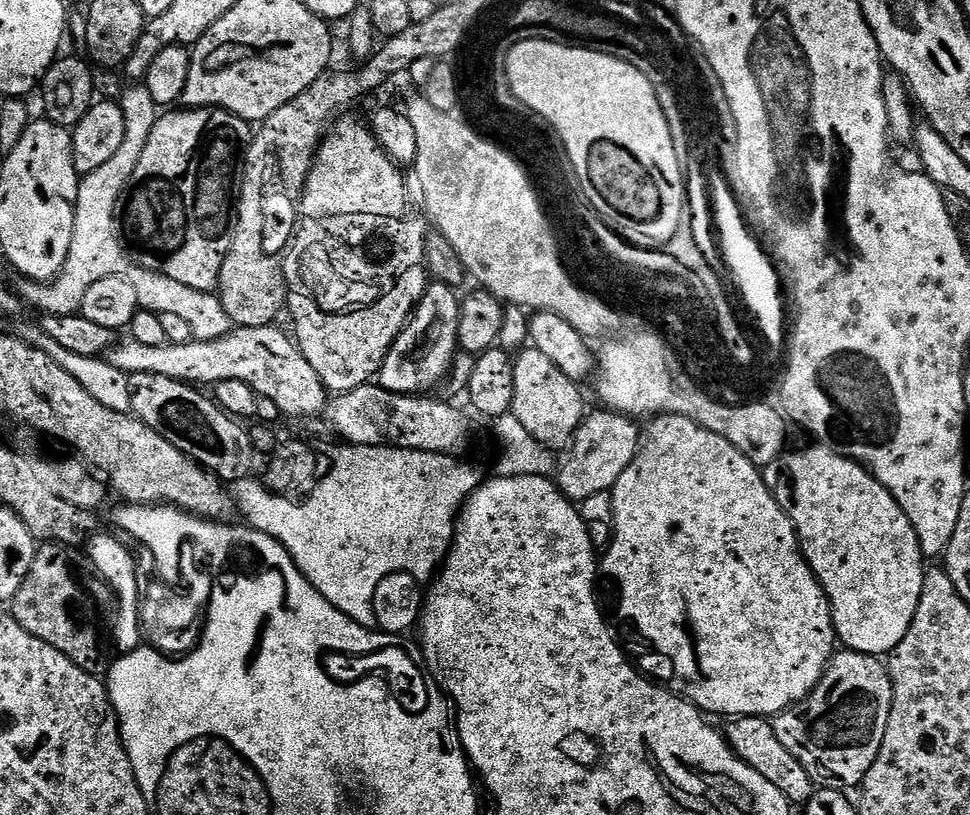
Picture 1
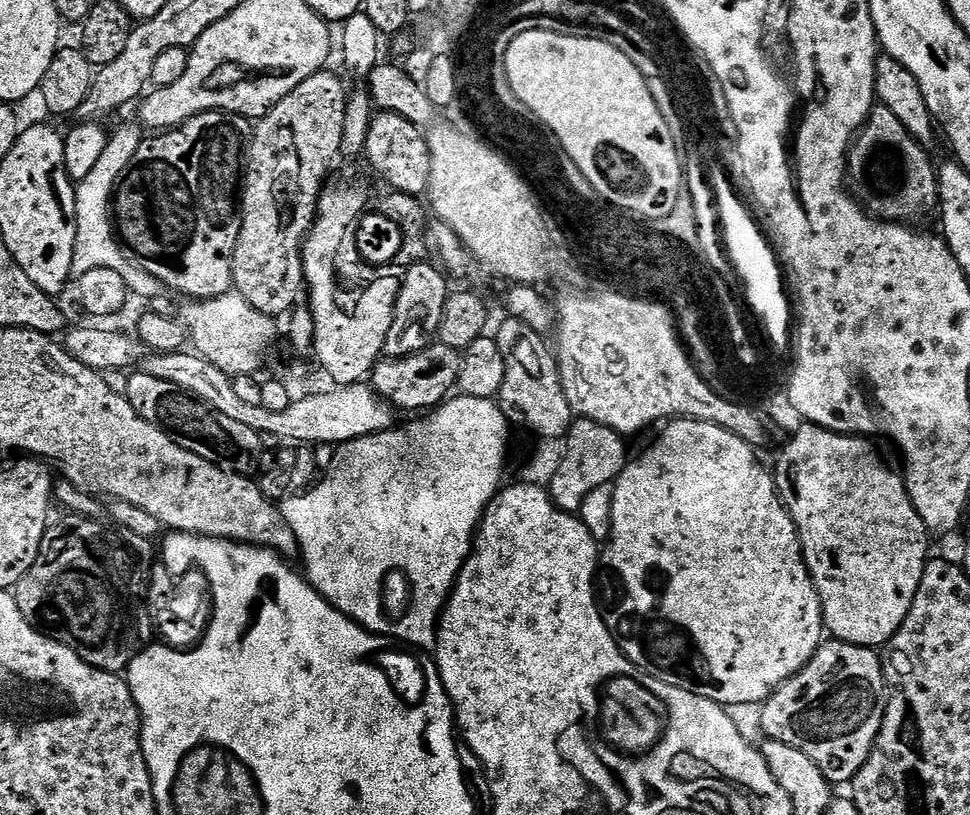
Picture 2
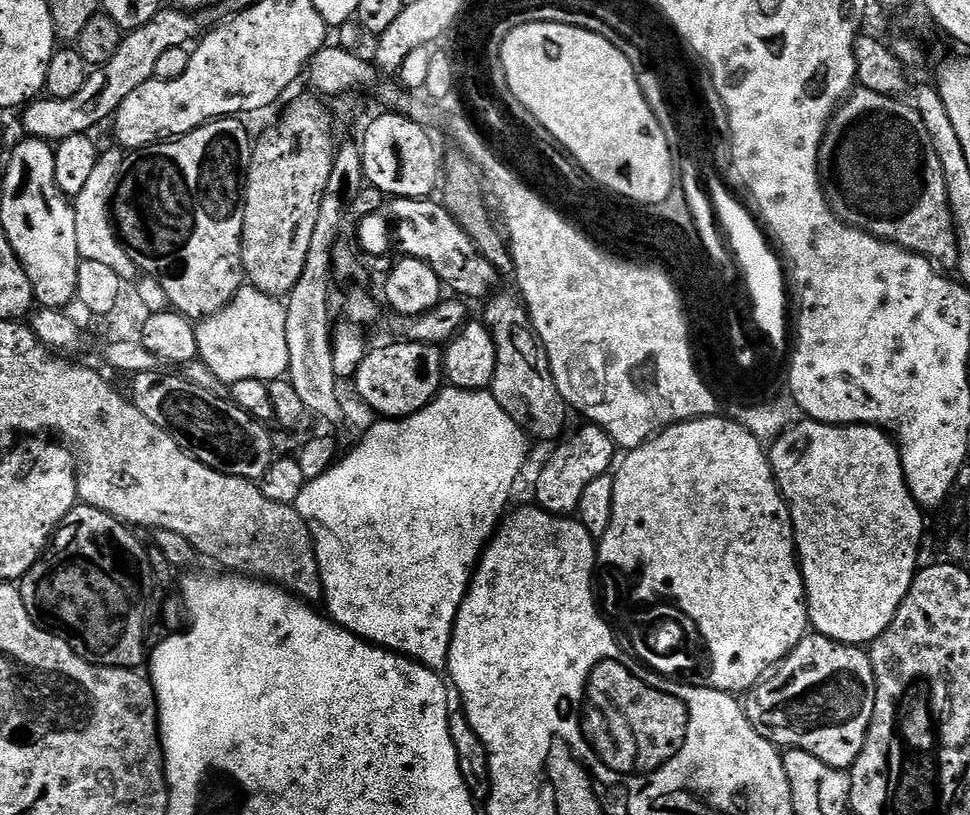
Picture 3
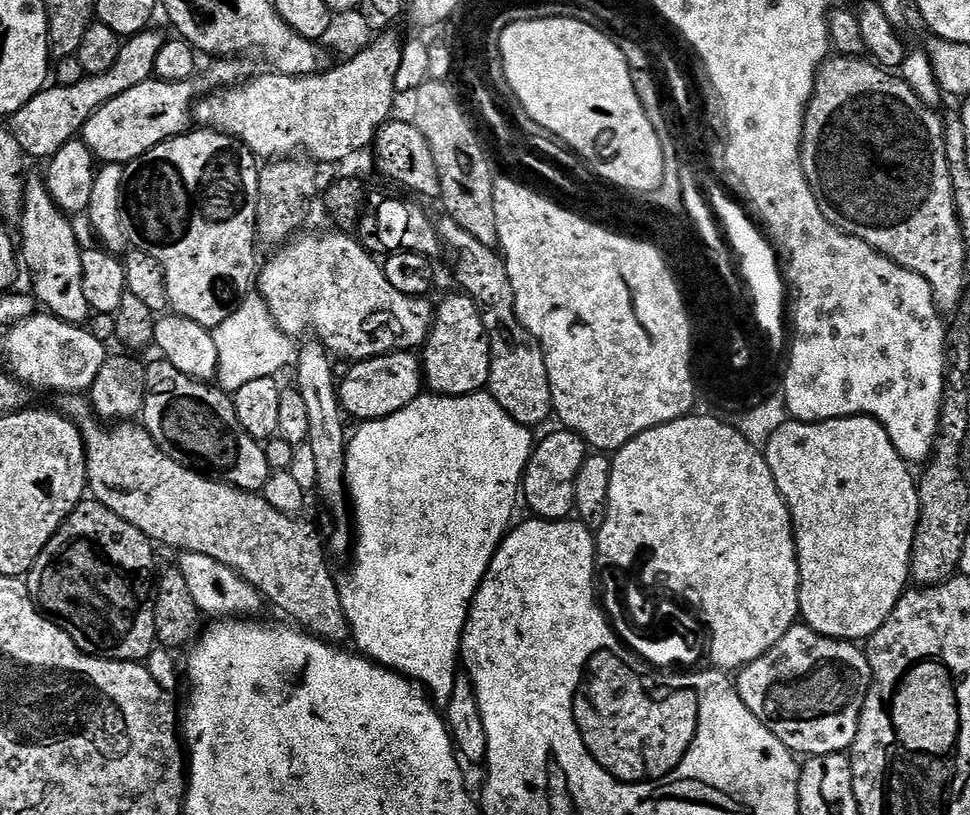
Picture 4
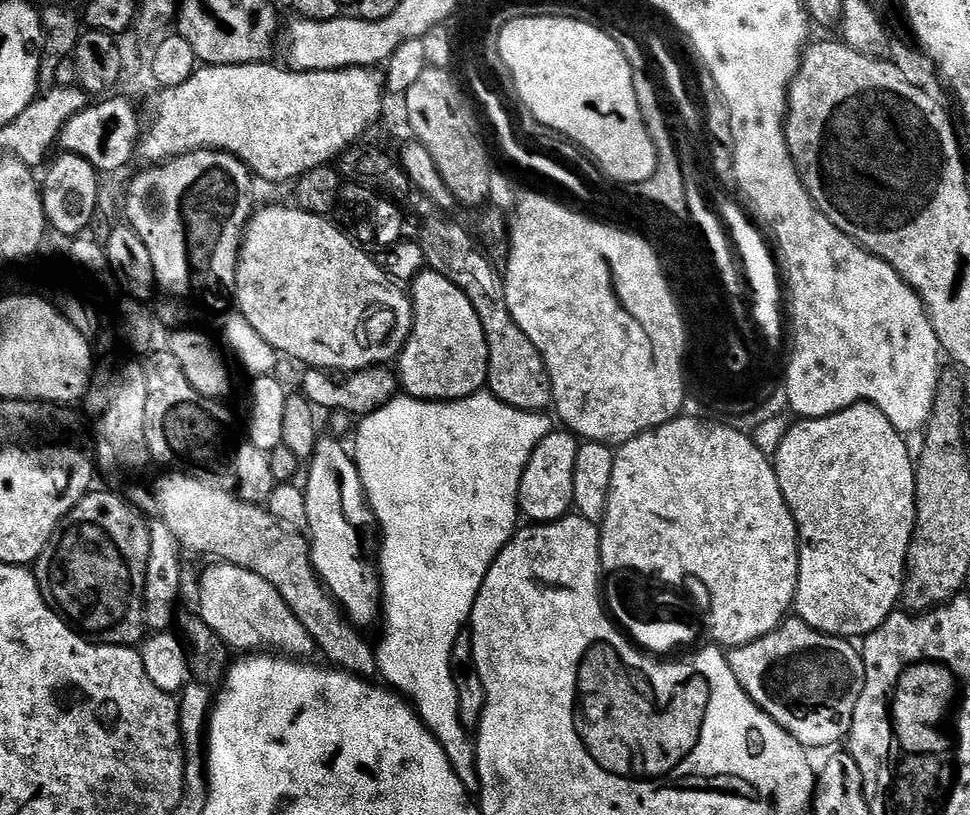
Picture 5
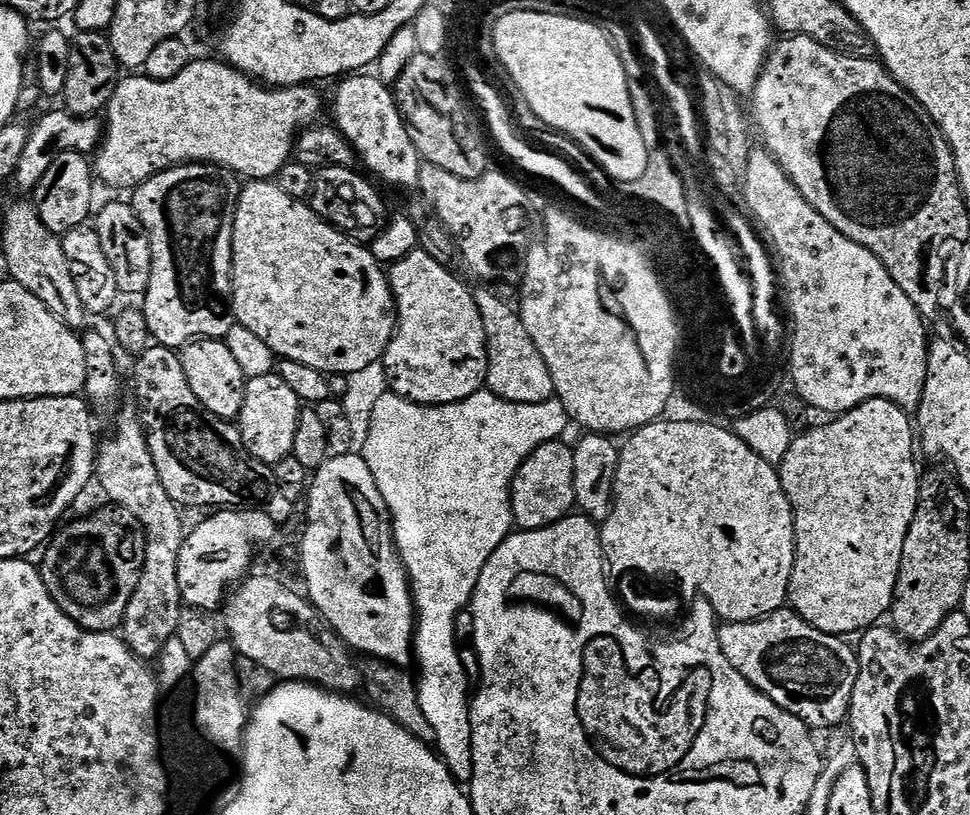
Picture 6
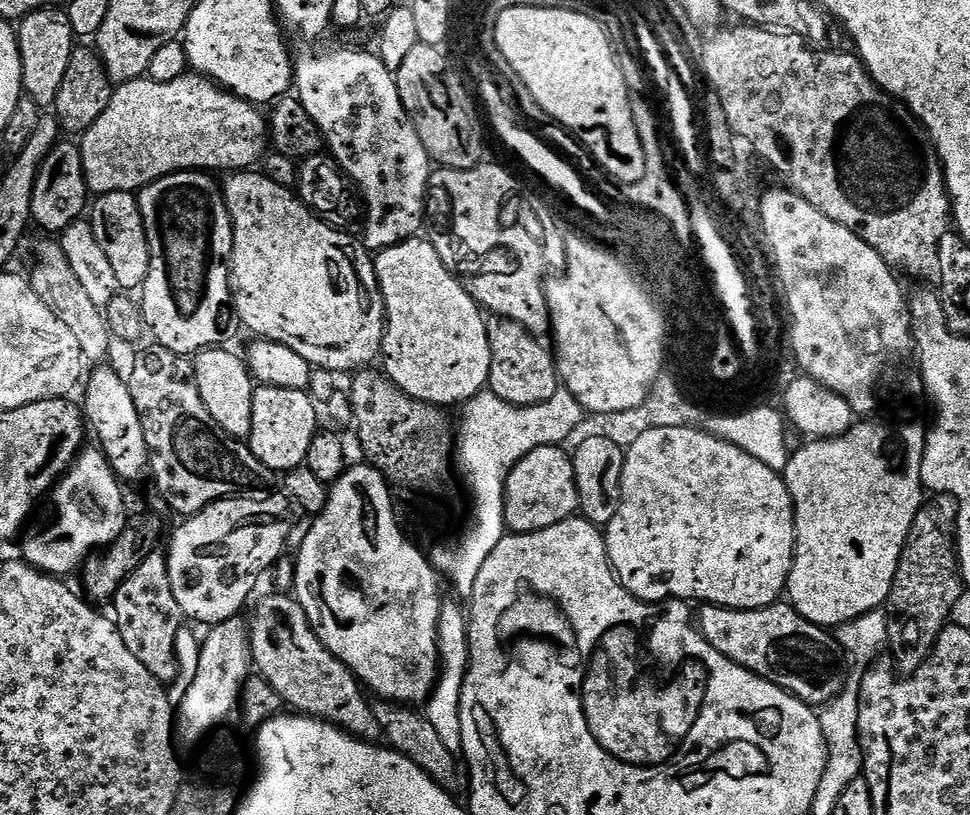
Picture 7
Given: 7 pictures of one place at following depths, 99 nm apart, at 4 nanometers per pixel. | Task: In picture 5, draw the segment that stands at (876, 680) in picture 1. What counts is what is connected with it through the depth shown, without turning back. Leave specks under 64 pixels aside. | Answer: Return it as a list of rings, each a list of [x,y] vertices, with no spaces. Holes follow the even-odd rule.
[[[785,618],[772,632],[727,653],[734,678],[746,694],[803,748],[831,749],[852,728],[854,706],[864,689],[864,657],[857,645],[814,630],[805,620]]]

